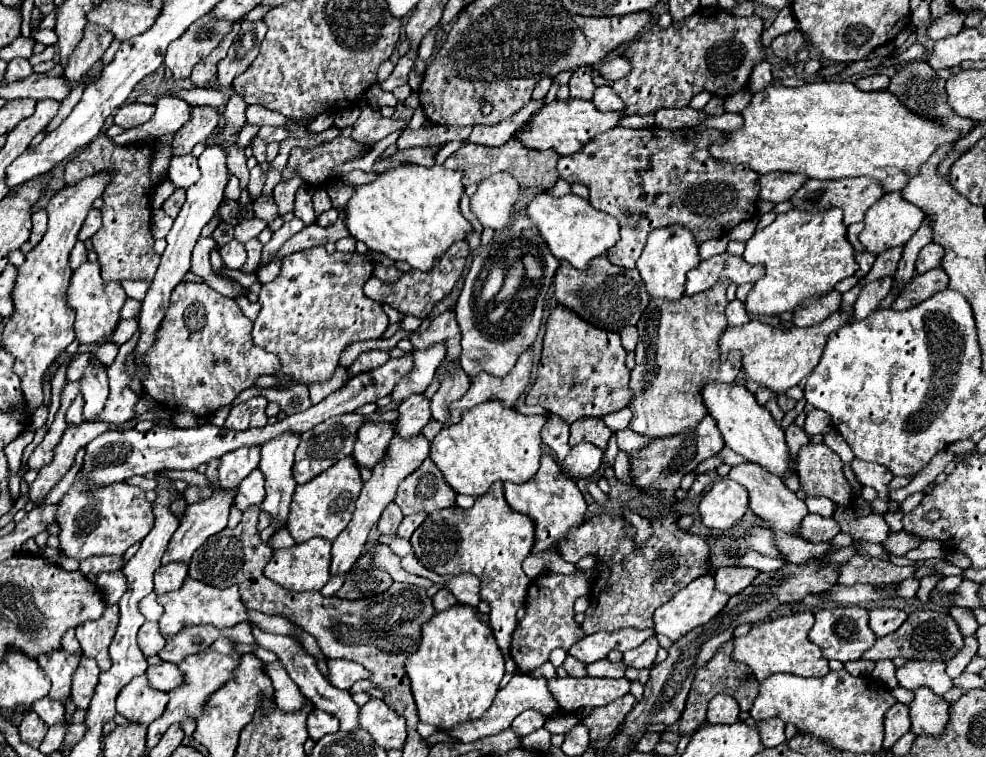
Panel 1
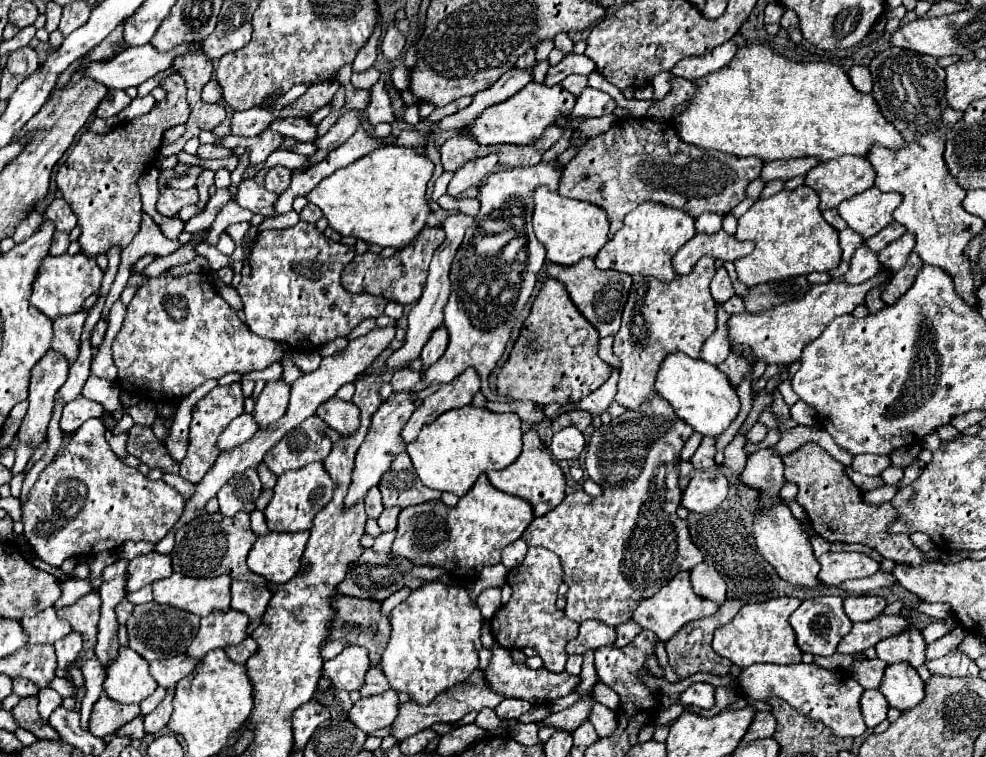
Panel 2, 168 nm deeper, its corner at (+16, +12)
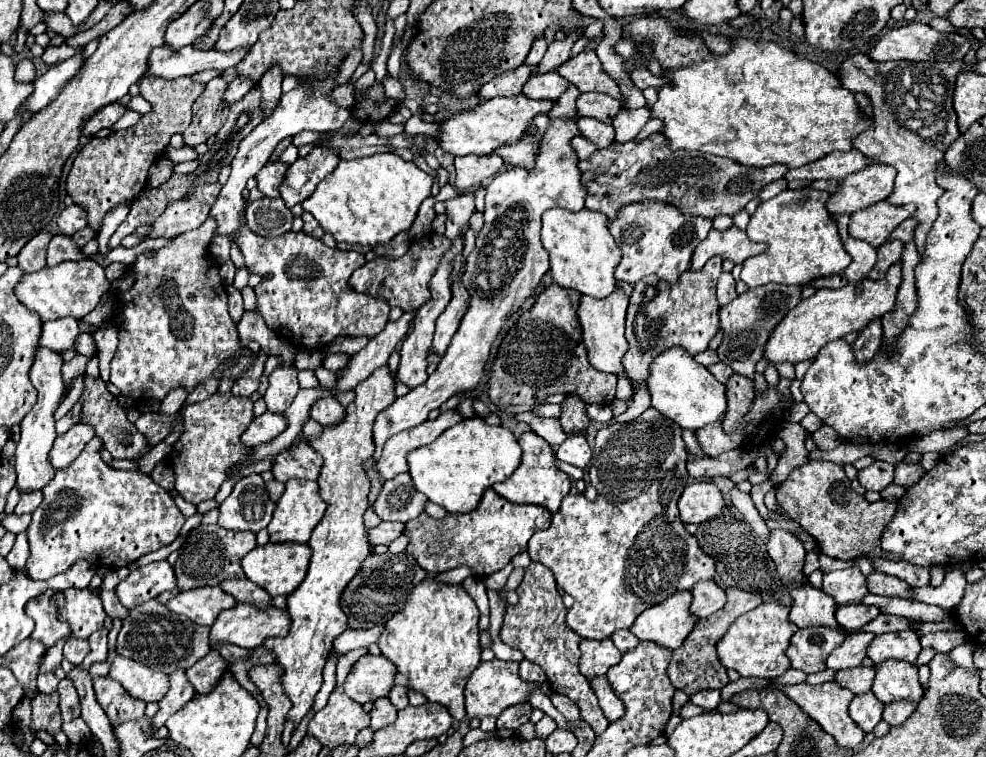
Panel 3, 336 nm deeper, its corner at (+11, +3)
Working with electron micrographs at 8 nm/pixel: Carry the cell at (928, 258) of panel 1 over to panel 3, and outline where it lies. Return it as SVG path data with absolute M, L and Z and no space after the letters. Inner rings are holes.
M887 241L881 247L877 247L877 263L875 263L873 271L869 271L867 279L881 279L881 277L885 277L887 267L901 259L901 249L903 249L901 241Z

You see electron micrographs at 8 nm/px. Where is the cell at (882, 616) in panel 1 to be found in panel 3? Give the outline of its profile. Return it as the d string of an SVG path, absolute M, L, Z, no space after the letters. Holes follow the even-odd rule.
M847 603L847 605L839 605L837 607L837 621L839 625L843 625L849 631L861 629L865 623L869 623L871 619L875 619L881 611L877 607L867 607L861 603Z

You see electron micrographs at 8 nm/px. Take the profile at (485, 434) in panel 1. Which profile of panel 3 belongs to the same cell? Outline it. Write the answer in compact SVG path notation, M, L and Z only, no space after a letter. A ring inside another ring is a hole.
M463 419L443 431L431 445L419 447L407 455L409 475L419 493L441 505L447 513L471 513L477 509L481 495L497 481L513 475L521 459L521 447L513 433L501 425L487 425L483 419Z

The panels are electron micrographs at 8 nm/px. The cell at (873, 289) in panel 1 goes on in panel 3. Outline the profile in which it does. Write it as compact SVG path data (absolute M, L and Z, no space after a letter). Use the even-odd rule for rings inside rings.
M849 237L845 243L843 243L845 251L853 257L853 263L845 269L845 277L851 281L851 283L857 283L861 279L865 279L865 275L871 271L871 267L875 265L877 261L877 251L865 243L865 241L857 241L853 237Z

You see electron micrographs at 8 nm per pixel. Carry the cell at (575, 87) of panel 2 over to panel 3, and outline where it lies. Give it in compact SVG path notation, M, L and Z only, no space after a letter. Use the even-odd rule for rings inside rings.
M581 93L577 99L577 111L585 117L601 119L603 123L613 123L613 117L619 113L621 103L605 93Z

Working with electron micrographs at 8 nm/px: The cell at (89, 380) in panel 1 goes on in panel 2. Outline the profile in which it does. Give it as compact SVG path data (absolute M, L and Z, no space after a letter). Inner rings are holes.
M80 310L72 316L64 316L64 318L54 320L52 350L62 354L66 358L68 366L72 366L78 358L80 334L82 334L82 326L86 322L86 316L88 316L88 310Z

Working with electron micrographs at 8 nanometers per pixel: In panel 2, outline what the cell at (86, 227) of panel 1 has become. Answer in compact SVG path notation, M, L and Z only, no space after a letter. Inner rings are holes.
M56 198L56 200L48 206L48 218L56 224L56 230L70 232L70 230L76 226L76 216L74 216L72 208L70 208L62 198Z

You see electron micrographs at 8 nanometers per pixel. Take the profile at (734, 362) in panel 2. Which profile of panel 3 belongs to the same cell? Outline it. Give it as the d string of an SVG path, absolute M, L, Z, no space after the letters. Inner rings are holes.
M715 363L715 365L707 367L707 369L709 369L709 373L711 373L717 381L721 381L721 383L725 383L725 381L729 379L729 375L733 375L733 369L731 369L729 365L725 365L725 363Z

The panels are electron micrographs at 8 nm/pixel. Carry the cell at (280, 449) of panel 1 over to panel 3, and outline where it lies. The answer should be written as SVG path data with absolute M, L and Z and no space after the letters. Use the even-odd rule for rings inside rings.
M279 365L275 371L269 375L269 387L263 395L267 409L273 413L283 413L297 391L293 391L293 383L297 381L297 369L293 365Z

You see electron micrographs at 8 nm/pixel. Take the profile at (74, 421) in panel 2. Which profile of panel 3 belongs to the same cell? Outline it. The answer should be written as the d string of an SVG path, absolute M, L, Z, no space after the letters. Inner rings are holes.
M77 423L65 435L59 435L53 443L53 451L49 453L49 461L53 463L53 467L55 469L69 467L83 451L83 447L89 443L89 439L93 439L93 435L95 435L93 427L85 423Z

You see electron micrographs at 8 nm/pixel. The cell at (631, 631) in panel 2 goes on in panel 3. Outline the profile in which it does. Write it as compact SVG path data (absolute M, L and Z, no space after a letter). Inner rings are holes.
M629 629L615 631L615 635L611 637L611 641L615 643L615 647L617 647L621 653L635 649L635 647L637 647L637 643L639 643L639 639L637 639L637 637L635 637L635 635L633 635Z

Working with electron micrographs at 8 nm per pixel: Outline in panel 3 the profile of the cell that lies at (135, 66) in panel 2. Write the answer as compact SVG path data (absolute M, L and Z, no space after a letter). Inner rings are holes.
M157 47L149 57L147 73L153 77L175 79L181 75L193 75L205 69L231 69L235 67L251 47L237 49L237 51L199 51L189 47L171 49L171 47Z

